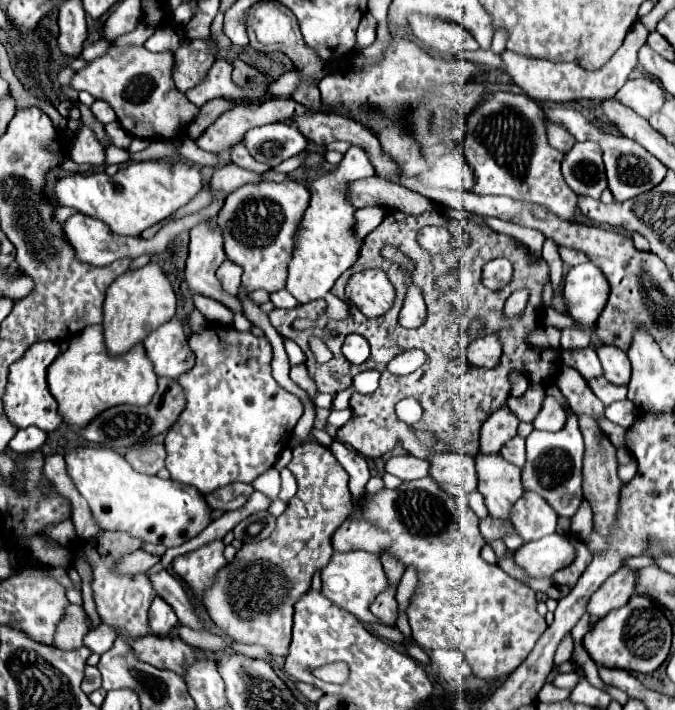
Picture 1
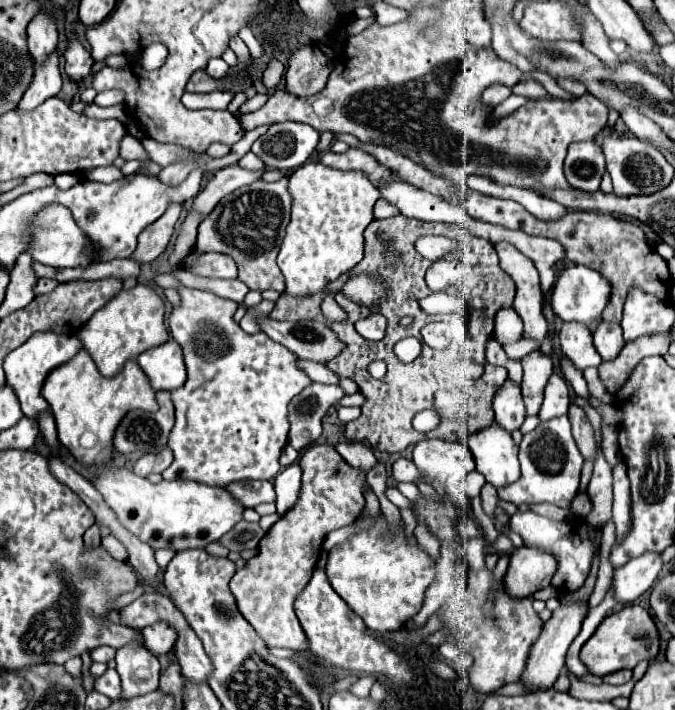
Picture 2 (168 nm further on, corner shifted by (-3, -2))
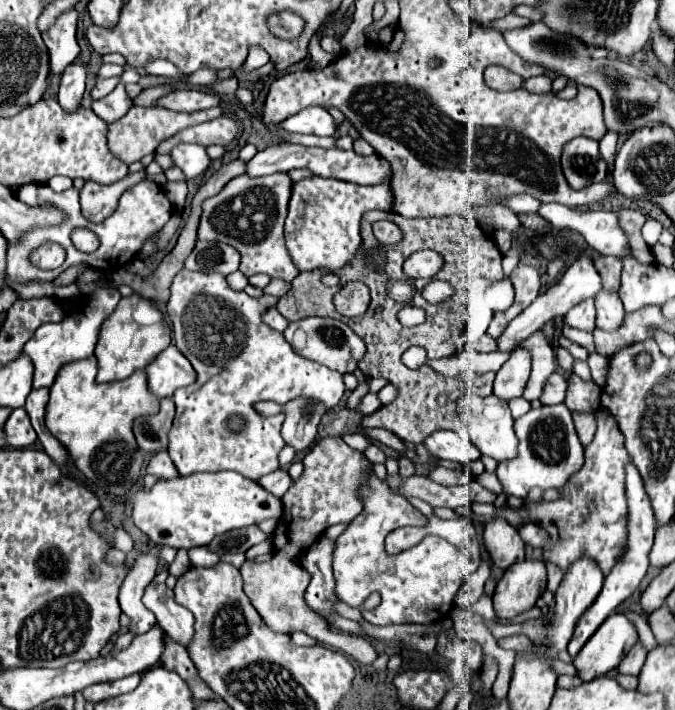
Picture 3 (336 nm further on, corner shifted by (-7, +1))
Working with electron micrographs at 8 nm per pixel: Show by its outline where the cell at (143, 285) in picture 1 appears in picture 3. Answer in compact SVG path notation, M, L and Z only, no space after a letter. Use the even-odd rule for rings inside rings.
M135 293L129 297L121 297L119 305L107 317L99 333L99 341L95 347L99 371L95 381L111 383L111 381L127 379L133 371L145 369L169 345L171 345L171 329L156 304Z

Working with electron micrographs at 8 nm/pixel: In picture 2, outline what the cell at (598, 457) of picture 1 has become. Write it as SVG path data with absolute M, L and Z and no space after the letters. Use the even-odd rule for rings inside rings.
M571 404L569 420L573 424L573 438L577 442L579 452L583 454L585 460L595 462L595 458L597 458L597 442L595 442L595 432L593 432L593 426L591 426L585 410L581 406L577 406L577 404Z

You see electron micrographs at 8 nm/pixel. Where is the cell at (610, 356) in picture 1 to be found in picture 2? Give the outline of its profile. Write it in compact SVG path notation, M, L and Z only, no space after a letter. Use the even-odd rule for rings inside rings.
M601 320L593 332L593 344L605 362L613 362L625 346L621 326L619 324L607 324Z

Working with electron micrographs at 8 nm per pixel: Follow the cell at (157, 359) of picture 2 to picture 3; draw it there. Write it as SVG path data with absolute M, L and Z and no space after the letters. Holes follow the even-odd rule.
M175 345L167 347L155 361L147 365L145 371L149 391L159 399L173 397L175 389L187 387L197 379L195 369L187 361L187 357L183 357L183 353L175 349Z

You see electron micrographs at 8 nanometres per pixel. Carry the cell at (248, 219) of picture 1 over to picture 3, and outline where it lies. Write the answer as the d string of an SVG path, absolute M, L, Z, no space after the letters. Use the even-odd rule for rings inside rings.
M273 173L265 177L239 175L231 179L215 197L203 201L197 237L203 241L223 241L241 253L239 271L245 277L267 273L273 279L293 281L299 275L283 237L283 223L291 199L291 177L287 173Z

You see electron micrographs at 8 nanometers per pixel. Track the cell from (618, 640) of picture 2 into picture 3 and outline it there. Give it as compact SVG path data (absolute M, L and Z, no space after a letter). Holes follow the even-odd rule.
M613 613L607 621L603 621L603 625L599 625L595 637L591 637L591 641L587 641L587 645L583 645L573 659L577 677L583 681L593 681L599 675L607 675L617 669L635 641L637 631L633 623L625 615Z

